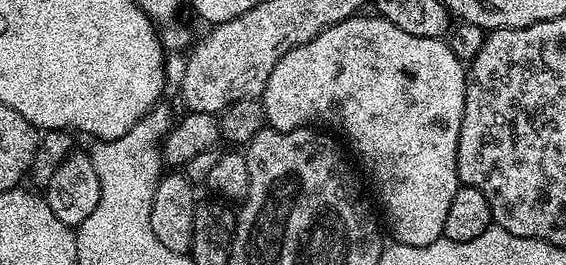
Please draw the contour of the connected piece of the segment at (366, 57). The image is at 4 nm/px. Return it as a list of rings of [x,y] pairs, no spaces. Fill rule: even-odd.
[[[353,16],[345,22],[334,24],[329,30],[323,30],[314,40],[286,52],[282,60],[270,72],[270,80],[266,80],[266,88],[262,95],[264,104],[264,121],[273,130],[299,130],[301,128],[328,128],[333,126],[337,135],[345,134],[348,142],[360,153],[372,182],[376,185],[376,194],[384,205],[384,214],[392,225],[392,234],[397,243],[405,246],[425,246],[431,242],[438,242],[444,238],[444,225],[446,224],[446,212],[450,212],[450,200],[454,200],[456,191],[462,183],[458,176],[458,164],[456,163],[456,149],[458,148],[458,136],[462,128],[462,116],[464,115],[464,101],[466,100],[466,66],[462,59],[452,51],[451,45],[444,40],[433,40],[422,36],[410,36],[410,32],[402,32],[390,20],[379,16],[364,18],[365,16]]]

